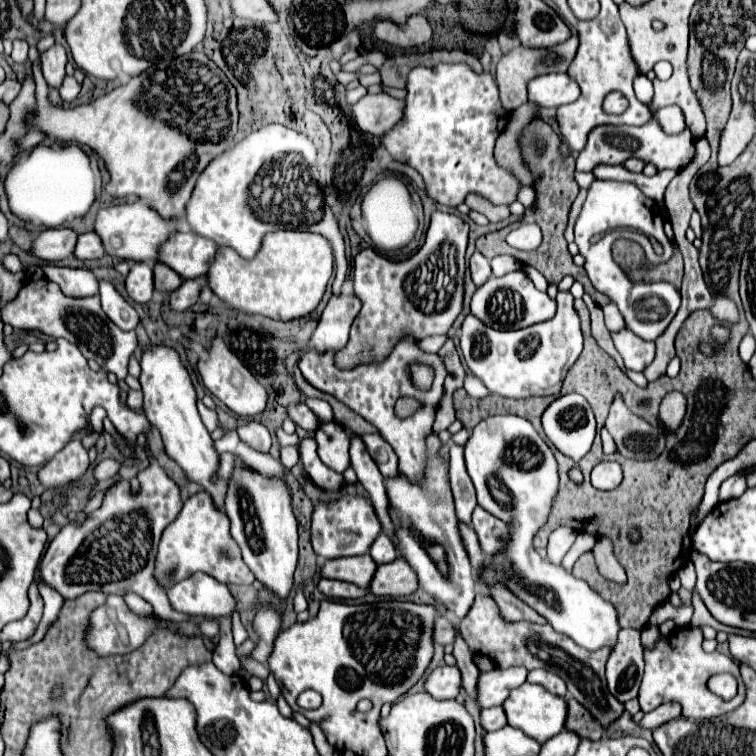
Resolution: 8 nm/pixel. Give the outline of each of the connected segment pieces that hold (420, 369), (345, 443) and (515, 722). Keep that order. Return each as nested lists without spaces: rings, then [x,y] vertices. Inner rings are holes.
[[[416,364],[416,368],[412,368],[412,380],[418,388],[430,388],[432,382],[432,370],[428,366]]]
[[[330,422],[320,426],[315,432],[315,440],[318,444],[317,452],[324,464],[334,472],[344,472],[350,466],[350,436],[344,430],[344,426]]]
[[[524,682],[520,688],[510,690],[510,696],[504,700],[502,708],[510,726],[520,728],[526,736],[534,738],[540,744],[564,730],[564,712],[566,712],[564,698],[552,696],[550,692],[546,692],[546,688],[540,688],[536,684]]]

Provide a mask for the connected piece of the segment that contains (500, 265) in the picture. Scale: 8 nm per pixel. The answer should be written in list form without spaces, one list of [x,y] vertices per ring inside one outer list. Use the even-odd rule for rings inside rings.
[[[496,256],[490,260],[490,264],[492,264],[494,276],[504,276],[506,272],[514,272],[520,268],[520,264],[512,256]]]

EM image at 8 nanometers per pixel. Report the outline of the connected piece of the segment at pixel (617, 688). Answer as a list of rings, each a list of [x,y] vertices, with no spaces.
[[[620,630],[620,640],[606,664],[608,690],[620,702],[638,696],[644,674],[644,648],[638,630]]]

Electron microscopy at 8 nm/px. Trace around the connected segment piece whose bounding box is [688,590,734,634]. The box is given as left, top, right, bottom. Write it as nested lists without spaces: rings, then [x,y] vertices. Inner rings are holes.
[[[692,590],[692,606],[694,606],[694,616],[692,616],[692,622],[690,622],[688,628],[696,628],[696,626],[708,624],[708,626],[712,626],[714,630],[724,630],[724,632],[728,632],[728,634],[734,634],[734,628],[730,628],[730,626],[726,626],[726,624],[720,624],[718,620],[712,618],[712,614],[706,610],[706,606],[704,606],[704,602],[700,600],[700,596],[698,596],[696,590]]]

